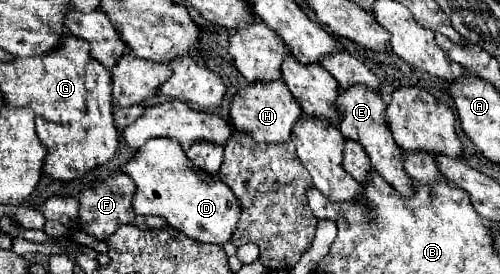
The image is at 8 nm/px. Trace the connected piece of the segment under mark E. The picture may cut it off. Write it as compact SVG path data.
M351 86L349 90L341 92L337 98L337 106L341 112L341 122L339 122L339 130L345 138L351 138L355 142L359 142L363 146L363 150L369 154L371 164L375 170L379 170L379 174L391 182L391 186L405 198L409 198L413 194L413 180L411 176L407 176L405 168L403 168L403 154L399 150L399 146L395 144L391 130L387 128L387 122L383 120L383 112L385 112L385 102L381 100L379 94L371 92L365 86Z

